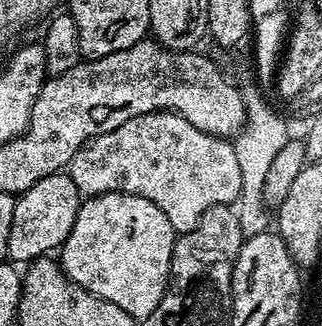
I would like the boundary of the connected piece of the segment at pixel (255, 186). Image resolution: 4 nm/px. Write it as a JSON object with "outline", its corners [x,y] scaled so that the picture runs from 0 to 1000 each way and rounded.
{"outline":[[[798,267],[761,273],[761,353],[767,380],[724,433],[730,488],[742,488],[742,549],[748,552],[748,592],[736,601],[730,638],[742,696],[761,727],[789,727],[798,715],[826,712],[842,690],[842,666],[829,650],[829,632],[817,610],[817,561],[829,552],[829,525],[842,515],[842,497],[854,475],[904,426],[904,408],[885,387],[885,371],[820,310],[814,276]]]}

